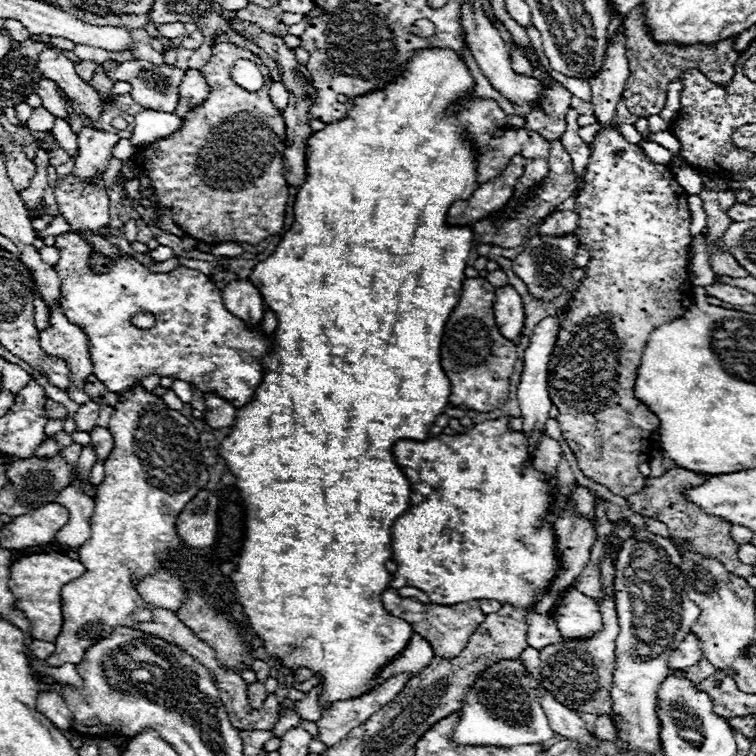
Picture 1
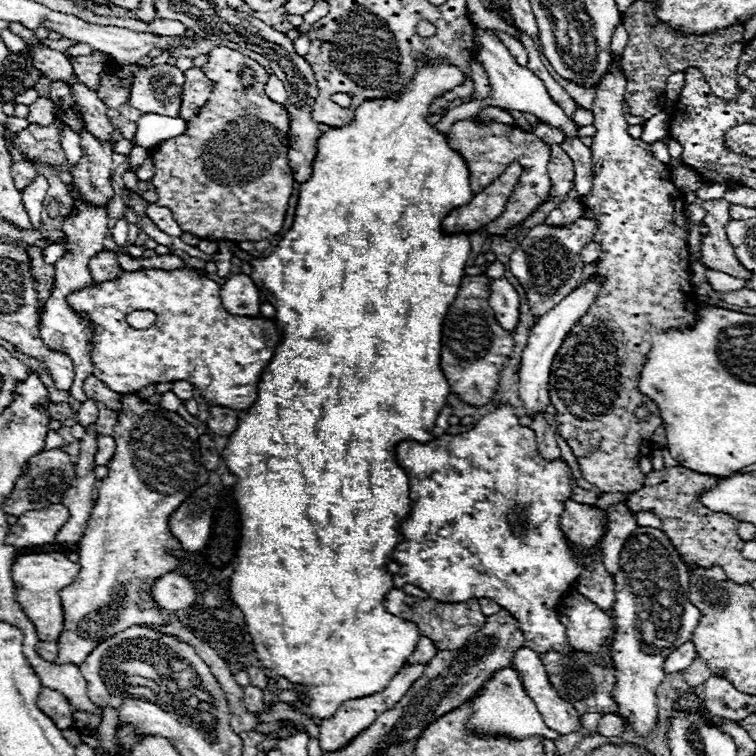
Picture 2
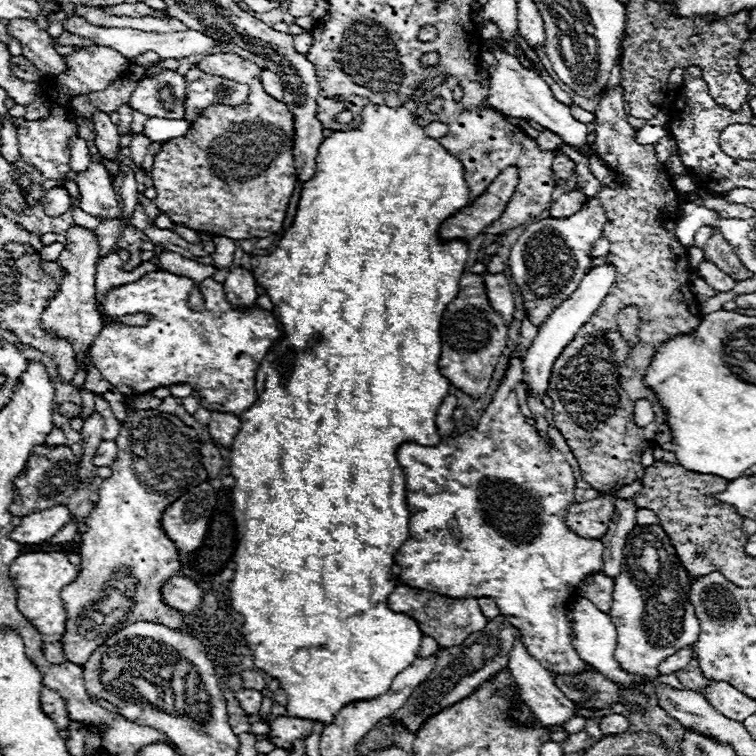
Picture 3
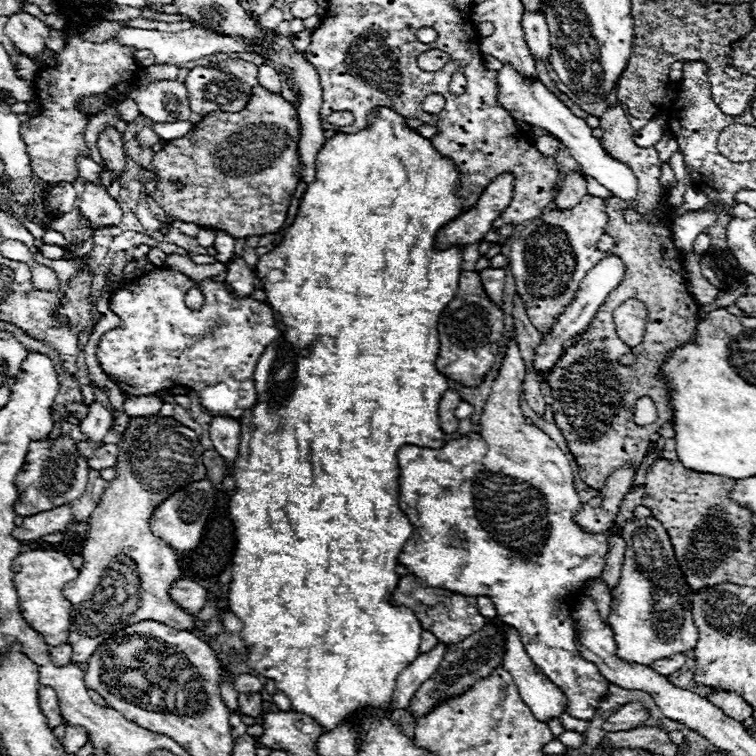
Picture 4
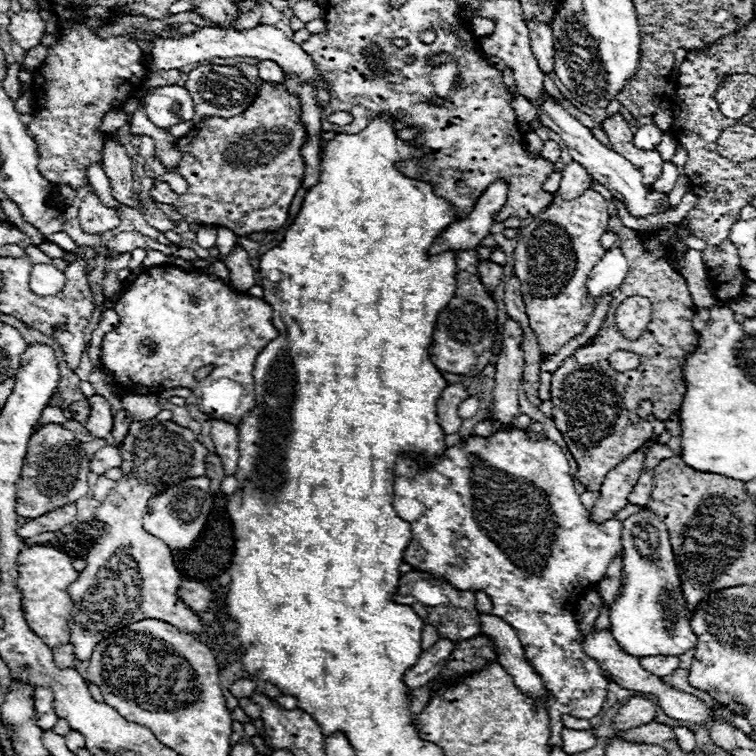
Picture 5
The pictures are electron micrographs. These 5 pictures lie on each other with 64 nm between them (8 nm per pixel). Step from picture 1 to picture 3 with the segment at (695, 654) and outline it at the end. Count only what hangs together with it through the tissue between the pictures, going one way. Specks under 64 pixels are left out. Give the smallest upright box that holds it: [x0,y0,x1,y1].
[658,648,692,674]

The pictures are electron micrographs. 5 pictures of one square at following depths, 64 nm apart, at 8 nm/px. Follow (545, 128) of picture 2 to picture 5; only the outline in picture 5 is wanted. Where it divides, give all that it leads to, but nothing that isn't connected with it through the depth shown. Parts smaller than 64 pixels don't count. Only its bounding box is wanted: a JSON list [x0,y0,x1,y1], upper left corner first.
[542,140,560,164]

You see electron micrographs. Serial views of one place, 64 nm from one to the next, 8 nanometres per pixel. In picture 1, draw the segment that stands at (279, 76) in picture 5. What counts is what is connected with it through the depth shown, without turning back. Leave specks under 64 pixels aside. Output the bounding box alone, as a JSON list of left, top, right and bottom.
[268,82,288,110]

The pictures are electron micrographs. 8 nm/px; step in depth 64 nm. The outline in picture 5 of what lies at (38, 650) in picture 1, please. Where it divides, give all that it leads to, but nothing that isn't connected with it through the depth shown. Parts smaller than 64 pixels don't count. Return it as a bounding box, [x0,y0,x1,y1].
[54,644,76,670]

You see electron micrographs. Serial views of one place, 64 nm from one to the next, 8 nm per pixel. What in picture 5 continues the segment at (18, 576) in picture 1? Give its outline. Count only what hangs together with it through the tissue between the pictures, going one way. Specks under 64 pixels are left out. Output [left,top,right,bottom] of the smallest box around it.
[18,544,78,650]

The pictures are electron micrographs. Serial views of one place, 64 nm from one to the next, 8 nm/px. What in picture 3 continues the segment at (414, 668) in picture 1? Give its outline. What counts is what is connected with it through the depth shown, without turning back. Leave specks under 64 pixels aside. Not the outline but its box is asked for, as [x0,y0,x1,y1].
[418,636,440,658]

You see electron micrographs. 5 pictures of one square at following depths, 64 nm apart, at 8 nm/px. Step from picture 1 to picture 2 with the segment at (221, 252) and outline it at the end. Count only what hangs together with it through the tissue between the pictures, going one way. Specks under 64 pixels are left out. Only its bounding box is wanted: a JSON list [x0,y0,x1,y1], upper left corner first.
[222,62,472,718]

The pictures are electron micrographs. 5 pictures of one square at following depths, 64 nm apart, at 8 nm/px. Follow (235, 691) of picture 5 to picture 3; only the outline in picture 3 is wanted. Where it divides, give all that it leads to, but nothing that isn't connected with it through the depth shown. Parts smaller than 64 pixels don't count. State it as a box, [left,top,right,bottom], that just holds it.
[242,670,266,692]

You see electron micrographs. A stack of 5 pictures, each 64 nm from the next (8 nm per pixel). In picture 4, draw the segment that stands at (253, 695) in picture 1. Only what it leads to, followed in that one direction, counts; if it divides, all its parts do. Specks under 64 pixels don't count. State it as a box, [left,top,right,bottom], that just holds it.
[238,694,262,718]

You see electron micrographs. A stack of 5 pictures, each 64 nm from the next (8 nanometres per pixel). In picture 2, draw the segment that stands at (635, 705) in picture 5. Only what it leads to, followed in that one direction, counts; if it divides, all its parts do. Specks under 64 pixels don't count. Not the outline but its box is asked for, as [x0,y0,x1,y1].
[596,714,626,736]

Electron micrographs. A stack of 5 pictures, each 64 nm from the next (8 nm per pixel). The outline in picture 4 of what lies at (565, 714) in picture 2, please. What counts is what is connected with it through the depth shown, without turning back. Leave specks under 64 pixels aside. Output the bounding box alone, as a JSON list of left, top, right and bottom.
[502,624,566,720]

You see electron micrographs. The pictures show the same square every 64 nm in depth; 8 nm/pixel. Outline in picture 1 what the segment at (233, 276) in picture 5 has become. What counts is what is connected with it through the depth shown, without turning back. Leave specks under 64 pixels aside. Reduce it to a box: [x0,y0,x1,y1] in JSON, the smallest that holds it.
[222,280,264,326]

